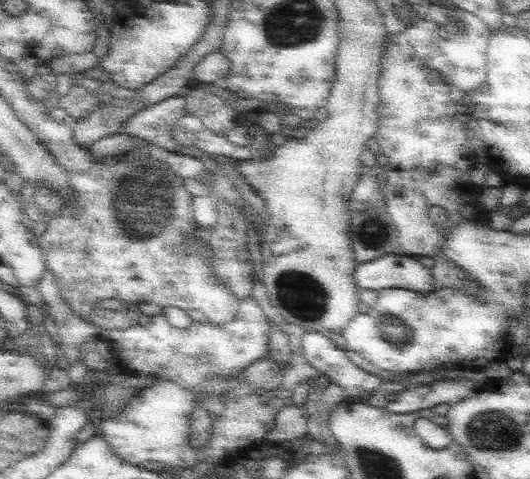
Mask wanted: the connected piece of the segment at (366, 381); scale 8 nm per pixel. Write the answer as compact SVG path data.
M306 332L302 339L302 352L319 374L341 385L349 396L356 399L373 393L385 381L353 363L346 350L337 347L327 333Z

